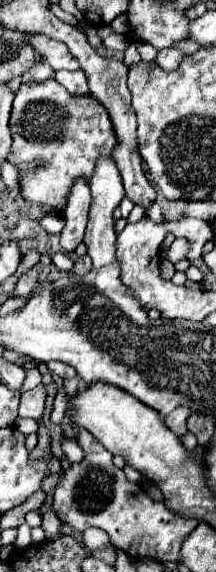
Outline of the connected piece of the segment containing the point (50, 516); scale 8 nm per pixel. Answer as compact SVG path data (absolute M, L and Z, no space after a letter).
M52 507L44 513L42 529L46 531L46 539L52 539L52 537L60 535L60 519L56 517L56 513L54 513L54 509L52 509Z

